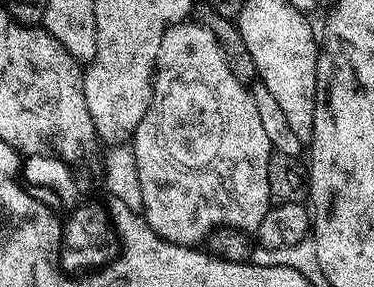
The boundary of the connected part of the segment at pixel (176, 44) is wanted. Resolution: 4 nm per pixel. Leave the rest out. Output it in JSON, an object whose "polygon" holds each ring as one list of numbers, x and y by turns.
{"polygon":[[180,22,172,24,165,30,161,38,161,50,157,50,155,59,155,75,151,85,151,105,141,118,133,137,133,147,137,158,137,178,141,178,141,198,143,211,141,213,147,225,162,238,174,244,199,246,210,237,211,233,220,228,238,228,240,230,258,229,261,218,265,218,267,209,272,207,273,201,269,194,269,158,272,154,271,143,261,127,261,117,257,114,257,106,253,102,248,85,237,82,233,78,233,70,227,65,227,55,221,50,217,38,198,22]]}

